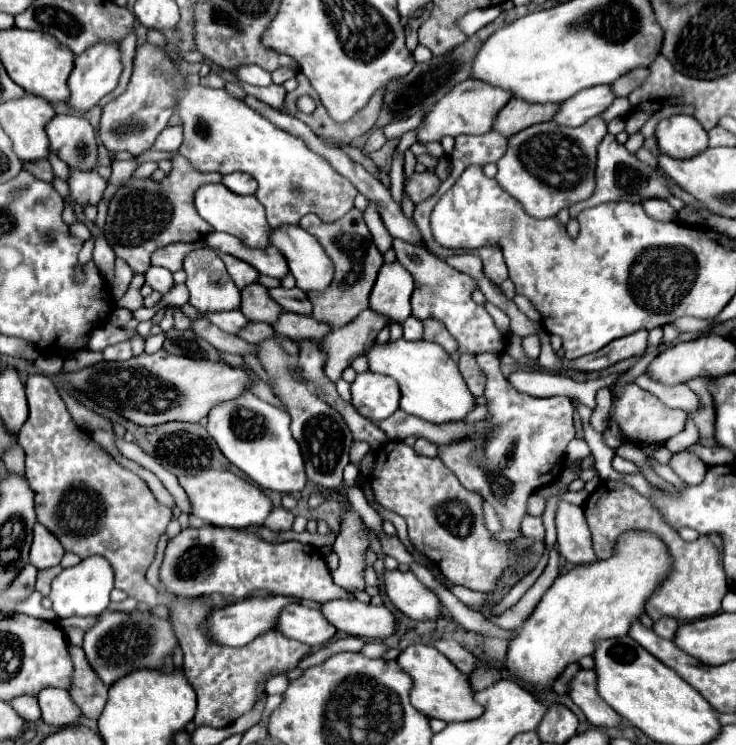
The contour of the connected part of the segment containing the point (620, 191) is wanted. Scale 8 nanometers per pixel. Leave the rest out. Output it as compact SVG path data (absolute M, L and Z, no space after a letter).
M606 134L604 140L598 144L598 158L596 158L596 188L588 200L576 202L570 206L570 216L578 216L584 208L608 202L608 200L628 200L628 202L644 202L646 198L666 198L670 194L666 180L660 170L652 170L634 154L630 154L622 144L616 142L612 134Z

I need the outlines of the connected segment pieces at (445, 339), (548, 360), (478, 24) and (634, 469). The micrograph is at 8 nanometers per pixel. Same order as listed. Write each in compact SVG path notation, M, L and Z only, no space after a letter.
M426 318L424 320L424 340L440 344L450 356L454 356L454 352L458 352L458 342L446 330L446 326L436 318Z
M538 330L536 336L540 338L541 351L538 357L539 364L551 372L562 371L562 362L550 344L550 334L546 330Z
M490 6L490 8L484 8L484 10L472 10L472 12L468 12L466 16L460 18L458 26L464 30L466 36L472 36L476 30L480 30L488 22L492 22L500 12L502 10L498 6Z
M614 456L614 460L612 460L612 468L614 468L616 472L622 472L622 474L642 474L640 468L638 468L634 462L624 460L624 458L620 458L620 456Z

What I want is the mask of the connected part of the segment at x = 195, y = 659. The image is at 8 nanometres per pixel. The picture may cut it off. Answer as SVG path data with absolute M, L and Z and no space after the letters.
M176 596L176 602L170 606L170 622L174 626L178 644L184 652L184 674L192 688L198 694L198 710L194 716L196 726L212 726L212 728L226 728L236 718L252 710L254 702L258 700L260 690L264 688L262 678L266 672L288 674L298 662L310 654L310 646L304 646L284 634L270 630L258 636L252 644L242 648L228 648L220 642L214 642L206 634L206 616L212 610L206 598L182 598Z

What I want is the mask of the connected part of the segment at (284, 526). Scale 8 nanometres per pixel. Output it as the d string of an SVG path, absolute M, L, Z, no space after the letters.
M274 508L270 512L270 516L266 518L264 526L268 526L274 532L284 532L284 530L292 530L294 524L294 514L286 508Z

